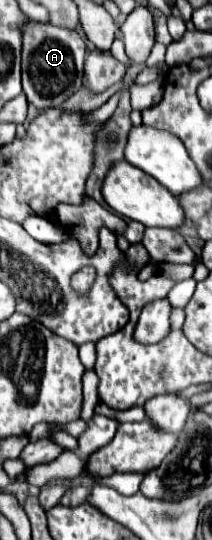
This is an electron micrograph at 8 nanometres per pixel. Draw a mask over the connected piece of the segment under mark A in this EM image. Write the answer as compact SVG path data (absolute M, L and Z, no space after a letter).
M27 20L23 24L23 60L21 60L23 92L27 96L27 102L33 104L37 110L47 110L57 108L63 100L75 94L81 88L85 54L87 54L85 42L79 38L75 30Z

